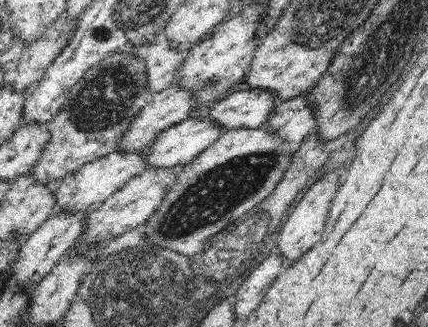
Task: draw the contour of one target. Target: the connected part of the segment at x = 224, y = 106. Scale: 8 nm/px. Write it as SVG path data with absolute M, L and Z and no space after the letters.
M239 87L227 98L215 101L204 110L224 129L257 128L270 119L279 102L272 90Z

